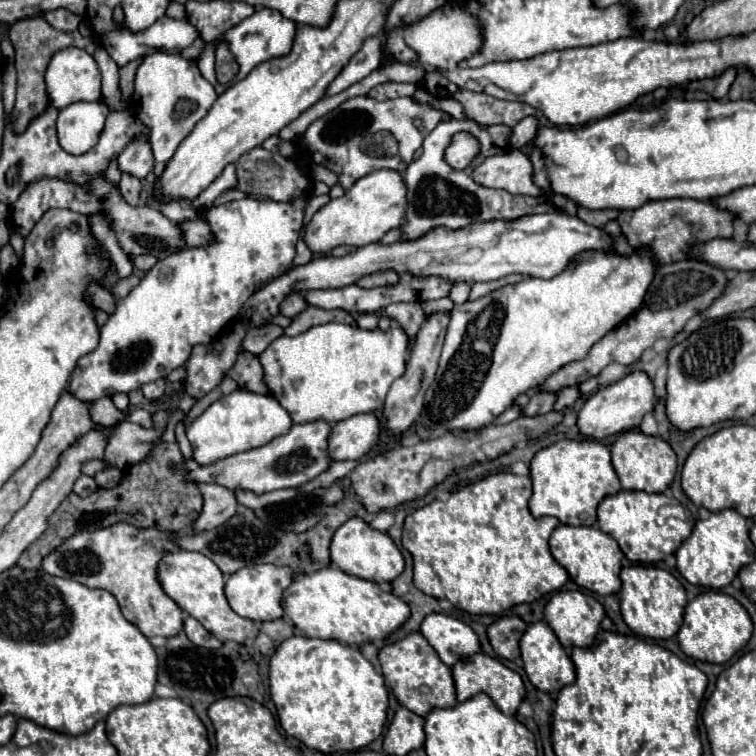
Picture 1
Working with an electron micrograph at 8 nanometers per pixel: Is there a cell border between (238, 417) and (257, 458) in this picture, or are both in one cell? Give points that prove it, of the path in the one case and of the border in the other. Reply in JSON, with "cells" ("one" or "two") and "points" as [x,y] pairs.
{"cells":"two","points":[[193,459],[201,466],[216,464],[223,458],[264,446],[267,442],[271,442],[273,438],[287,433],[294,423]]}

